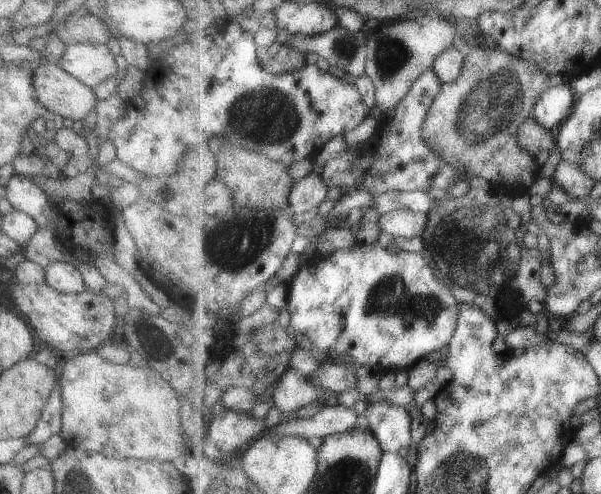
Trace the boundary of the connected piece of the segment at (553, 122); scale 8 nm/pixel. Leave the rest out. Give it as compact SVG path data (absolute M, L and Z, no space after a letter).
M568 79L559 85L551 86L540 95L533 110L534 118L544 128L555 132L571 117L577 98Z

